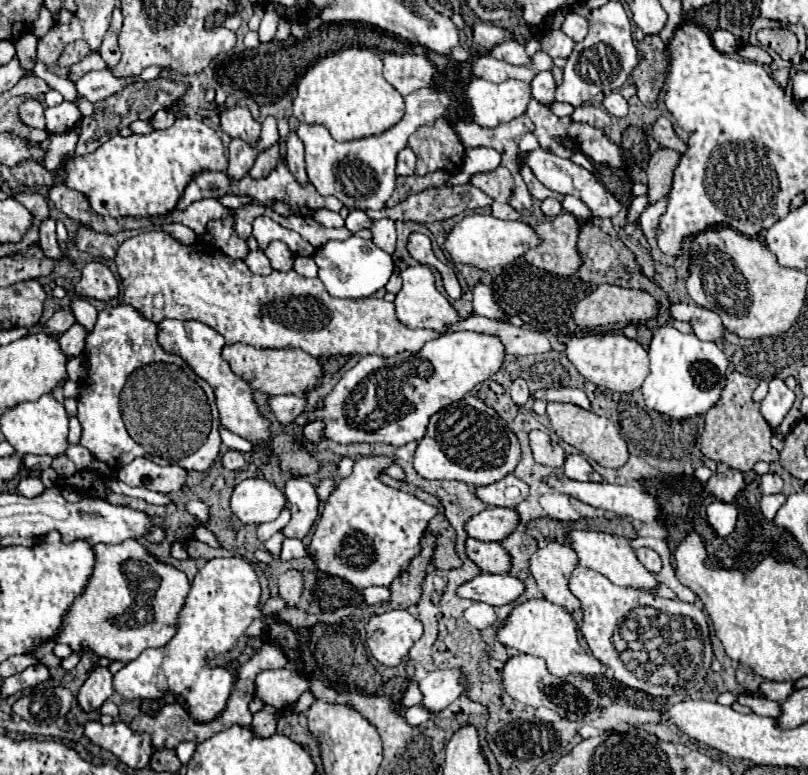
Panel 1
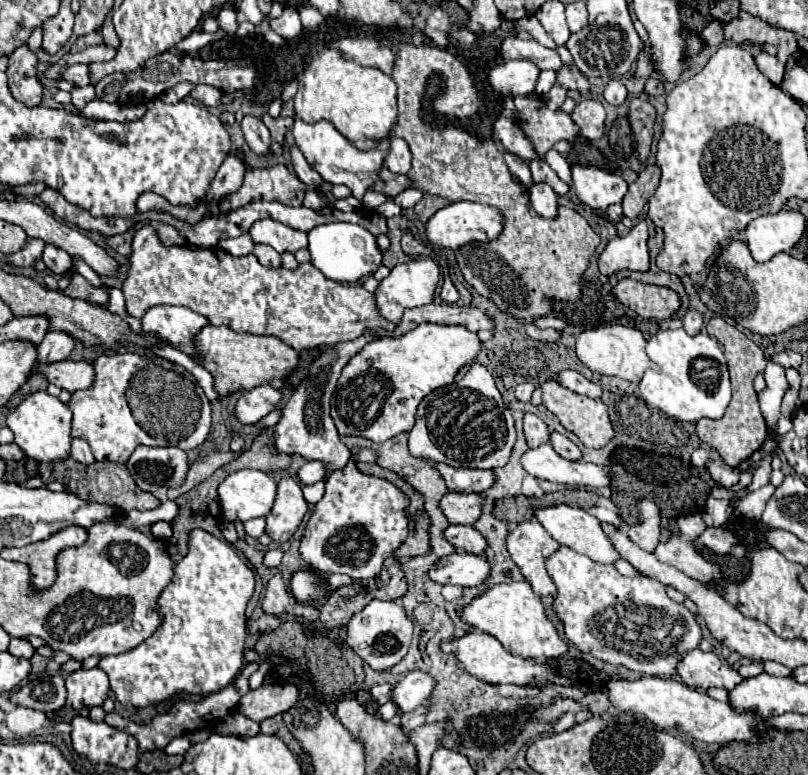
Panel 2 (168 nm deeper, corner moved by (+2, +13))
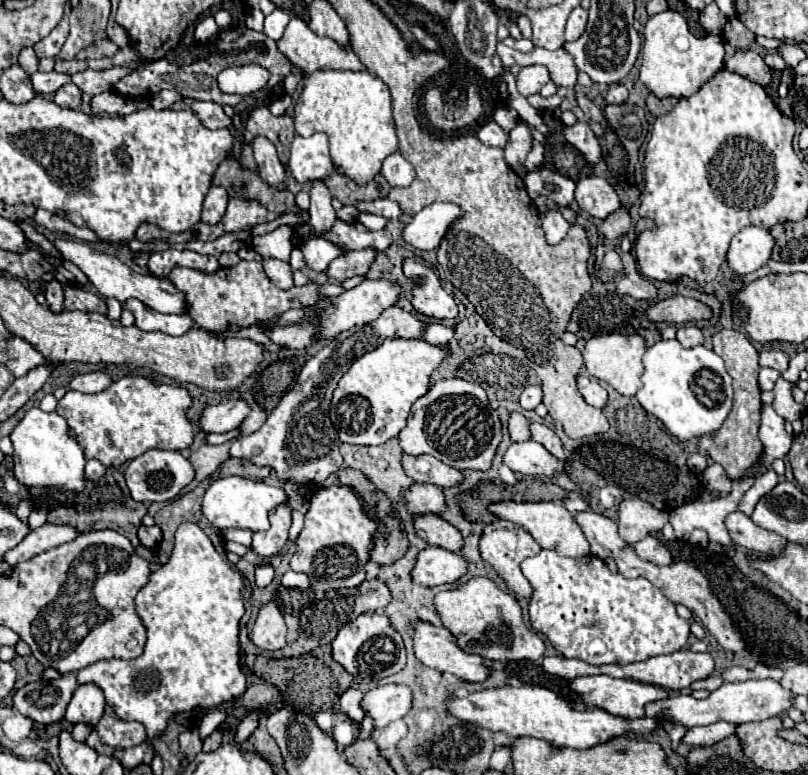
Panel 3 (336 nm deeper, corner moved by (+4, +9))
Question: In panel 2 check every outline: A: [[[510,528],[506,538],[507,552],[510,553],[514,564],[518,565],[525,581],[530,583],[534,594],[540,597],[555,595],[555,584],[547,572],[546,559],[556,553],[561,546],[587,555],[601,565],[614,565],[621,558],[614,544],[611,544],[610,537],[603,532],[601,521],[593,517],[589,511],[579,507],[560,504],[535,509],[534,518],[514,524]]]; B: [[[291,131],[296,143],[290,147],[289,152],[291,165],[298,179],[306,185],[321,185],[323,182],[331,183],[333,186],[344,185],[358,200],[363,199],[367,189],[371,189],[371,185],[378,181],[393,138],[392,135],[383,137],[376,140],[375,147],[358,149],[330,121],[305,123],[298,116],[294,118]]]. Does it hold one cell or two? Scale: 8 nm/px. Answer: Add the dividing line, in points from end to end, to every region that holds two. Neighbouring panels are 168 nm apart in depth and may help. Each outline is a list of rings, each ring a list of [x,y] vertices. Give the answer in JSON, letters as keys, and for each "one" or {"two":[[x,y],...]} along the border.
{"A":{"two":[[534,518],[547,531],[561,545]]},"B":{"two":[[295,143],[305,160],[319,174],[323,181]]}}

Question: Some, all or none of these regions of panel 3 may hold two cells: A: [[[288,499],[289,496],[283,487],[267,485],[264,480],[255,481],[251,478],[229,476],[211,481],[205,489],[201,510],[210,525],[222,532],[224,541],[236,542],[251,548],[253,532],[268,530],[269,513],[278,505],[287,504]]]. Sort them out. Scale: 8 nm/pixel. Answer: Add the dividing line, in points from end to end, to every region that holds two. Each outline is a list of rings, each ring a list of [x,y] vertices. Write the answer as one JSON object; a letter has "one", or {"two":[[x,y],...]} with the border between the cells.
{"A":{"two":[[222,532],[228,528],[247,528],[252,532]]}}

